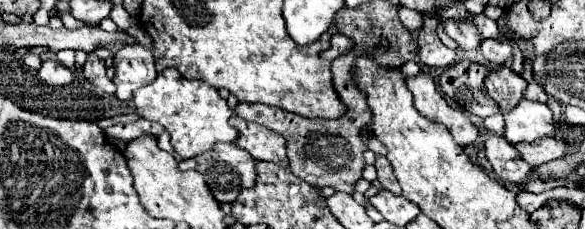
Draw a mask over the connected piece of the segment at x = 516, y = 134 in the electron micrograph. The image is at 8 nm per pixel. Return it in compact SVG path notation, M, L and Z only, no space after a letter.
M522 99L512 111L502 111L506 119L504 137L516 145L520 141L536 141L542 137L554 137L566 121L556 121L548 105L540 101Z

